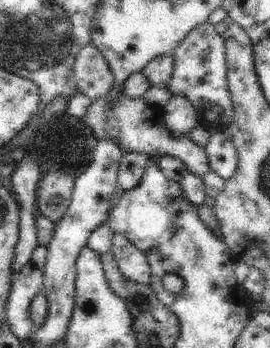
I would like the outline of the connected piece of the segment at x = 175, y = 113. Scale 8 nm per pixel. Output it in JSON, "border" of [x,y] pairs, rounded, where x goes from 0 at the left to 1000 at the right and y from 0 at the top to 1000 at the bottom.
{"border":[[[678,270],[637,276],[604,313],[611,368],[641,385],[641,397],[700,391],[730,353],[744,345],[730,333],[730,316],[685,287]]]}

